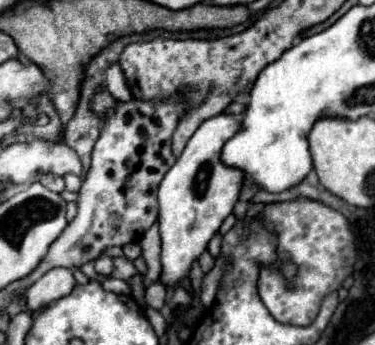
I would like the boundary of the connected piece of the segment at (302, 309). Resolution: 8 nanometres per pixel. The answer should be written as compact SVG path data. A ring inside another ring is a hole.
M297 198L291 202L265 204L255 220L277 238L277 260L269 266L259 266L257 288L261 302L281 324L309 326L317 318L323 298L339 290L343 280L353 272L357 244L347 218L319 200ZM287 260L297 266L291 280L283 276L283 266Z

